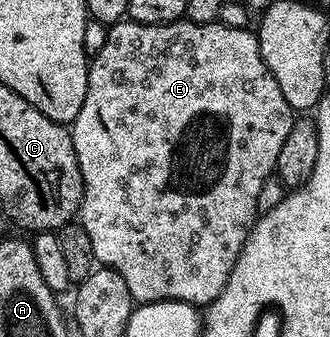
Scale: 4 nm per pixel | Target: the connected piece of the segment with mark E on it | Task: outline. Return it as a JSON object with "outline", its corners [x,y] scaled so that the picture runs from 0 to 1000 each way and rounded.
{"outline":[[[400,56],[361,59],[330,74],[333,98],[306,142],[270,181],[267,255],[255,279],[255,315],[230,338],[212,380],[212,407],[230,445],[230,469],[248,519],[248,611],[242,662],[279,718],[288,774],[312,795],[352,801],[376,825],[400,884],[418,902],[470,902],[488,890],[552,890],[564,902],[621,908],[645,896],[679,861],[703,795],[745,727],[745,709],[788,638],[782,591],[806,531],[836,510],[852,439],[873,421],[876,392],[897,359],[894,323],[873,315],[836,231],[812,208],[788,160],[782,110],[758,83],[703,83],[688,71],[597,71],[545,56],[518,71],[427,71]]]}

